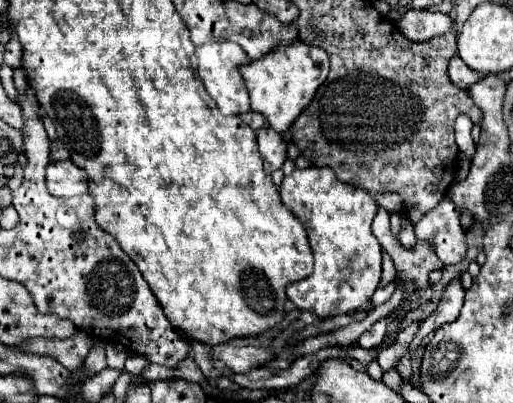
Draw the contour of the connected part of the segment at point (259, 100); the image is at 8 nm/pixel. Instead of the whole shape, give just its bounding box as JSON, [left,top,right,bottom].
[241,39,329,133]

